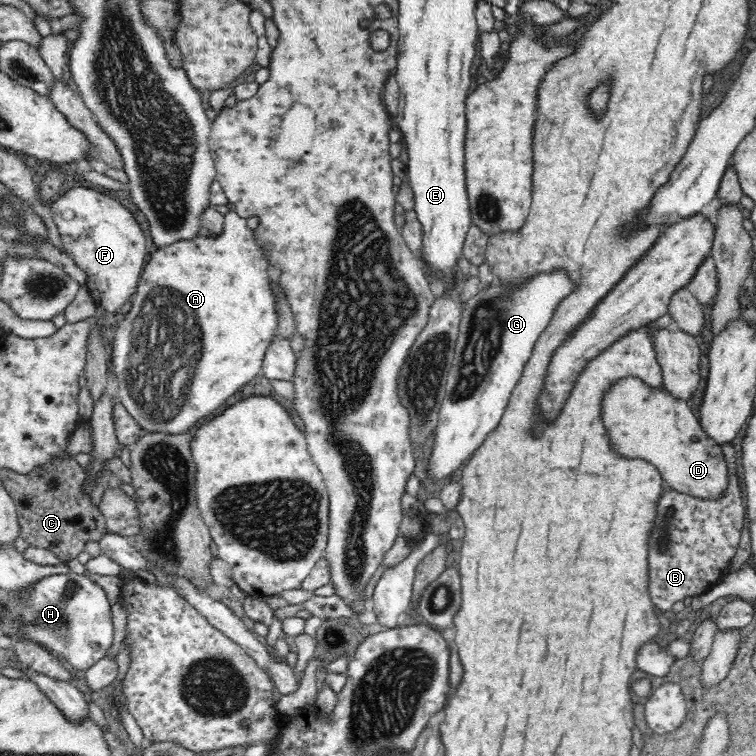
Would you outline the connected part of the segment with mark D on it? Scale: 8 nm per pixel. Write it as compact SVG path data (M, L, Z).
M625 378L616 386L618 388L614 390L614 394L610 394L610 402L606 406L606 428L610 430L610 434L614 434L614 442L618 442L618 446L622 446L626 454L642 457L656 466L664 481L674 491L698 500L722 500L730 488L728 463L722 445L704 431L699 417L694 414L692 408L686 402L671 396L667 389L647 388L643 382L635 378Z

